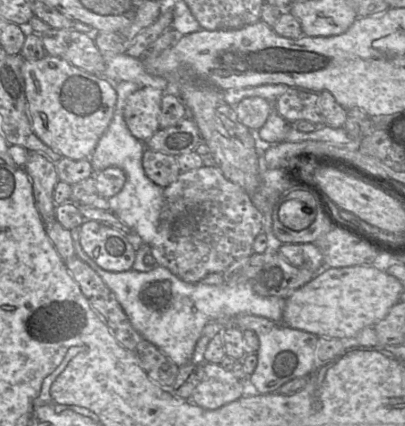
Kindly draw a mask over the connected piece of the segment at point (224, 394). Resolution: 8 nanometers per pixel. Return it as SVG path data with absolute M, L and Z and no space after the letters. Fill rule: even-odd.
M203 363L204 378L194 389L190 399L197 406L215 410L244 396L243 381L220 364Z

